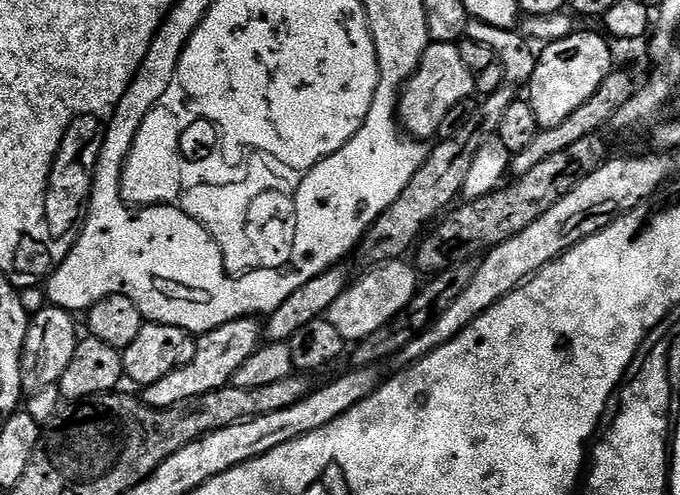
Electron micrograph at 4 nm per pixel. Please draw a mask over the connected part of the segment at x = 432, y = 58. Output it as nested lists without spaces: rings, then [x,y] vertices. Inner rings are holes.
[[[435,42],[429,43],[428,48],[422,54],[422,58],[420,59],[420,64],[416,67],[416,73],[410,77],[402,86],[402,91],[398,96],[398,120],[402,125],[403,131],[407,133],[409,137],[415,138],[421,142],[428,142],[428,139],[431,136],[435,137],[437,133],[440,131],[440,127],[442,126],[442,118],[446,118],[446,114],[450,114],[450,110],[454,110],[454,106],[458,106],[459,104],[465,103],[469,98],[468,95],[473,95],[476,92],[476,83],[474,82],[474,78],[470,74],[470,70],[466,70],[466,62],[462,62],[462,54],[460,53],[459,47],[456,44],[437,44]]]

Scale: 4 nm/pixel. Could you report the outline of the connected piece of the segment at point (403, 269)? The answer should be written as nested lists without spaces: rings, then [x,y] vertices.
[[[403,259],[393,260],[365,271],[364,277],[357,284],[356,281],[349,283],[344,293],[328,308],[326,313],[328,323],[334,326],[334,330],[338,330],[338,334],[346,342],[359,342],[374,334],[374,330],[397,319],[407,308],[408,303],[416,297],[417,269],[411,263],[408,263],[409,265],[404,263]]]

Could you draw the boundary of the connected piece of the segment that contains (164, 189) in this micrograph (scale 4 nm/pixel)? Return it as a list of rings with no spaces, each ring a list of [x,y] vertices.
[[[157,106],[145,116],[137,136],[132,140],[131,152],[124,161],[120,177],[120,197],[125,204],[135,207],[169,205],[175,203],[184,189],[188,173],[188,163],[182,155],[182,143],[179,122],[170,118],[165,106]]]

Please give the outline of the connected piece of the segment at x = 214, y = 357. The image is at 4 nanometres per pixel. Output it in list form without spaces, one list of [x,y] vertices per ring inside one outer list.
[[[245,318],[226,322],[214,330],[203,333],[197,339],[196,352],[190,358],[190,362],[166,374],[166,378],[158,378],[158,382],[147,385],[143,389],[142,399],[152,408],[169,408],[190,398],[198,398],[207,392],[229,387],[242,362],[246,362],[246,358],[255,354],[261,344],[262,324],[259,319]]]

